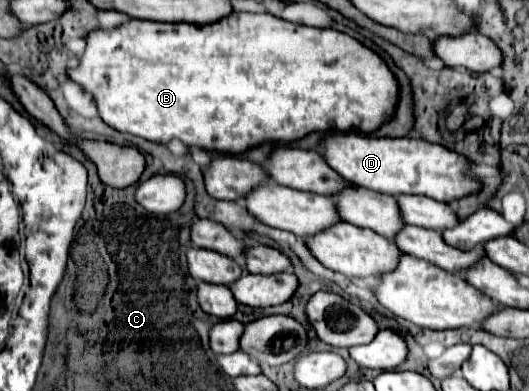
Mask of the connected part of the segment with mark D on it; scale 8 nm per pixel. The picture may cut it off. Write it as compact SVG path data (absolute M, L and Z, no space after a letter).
M335 133L319 141L319 153L345 181L387 195L425 195L435 201L451 203L479 191L479 183L463 175L469 161L443 145L419 137L373 137L363 133Z

